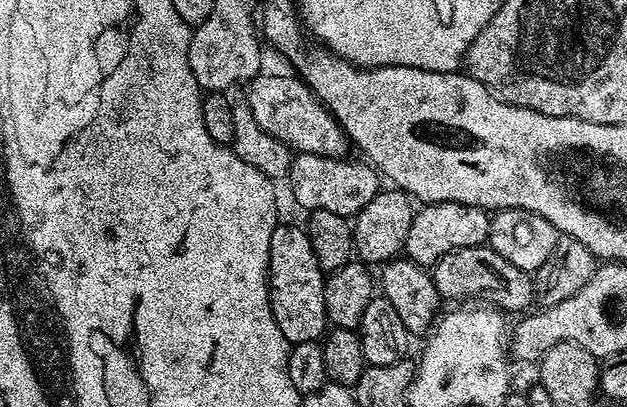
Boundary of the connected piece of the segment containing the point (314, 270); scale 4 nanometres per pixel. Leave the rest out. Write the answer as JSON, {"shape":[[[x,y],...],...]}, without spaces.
{"shape":[[[285,221],[278,222],[271,233],[271,249],[269,250],[269,304],[275,317],[275,325],[283,332],[283,337],[292,345],[303,341],[318,342],[326,334],[327,320],[325,317],[325,281],[327,275],[322,271],[319,261],[315,261],[315,249],[311,249],[309,232],[304,226],[292,227]]]}

